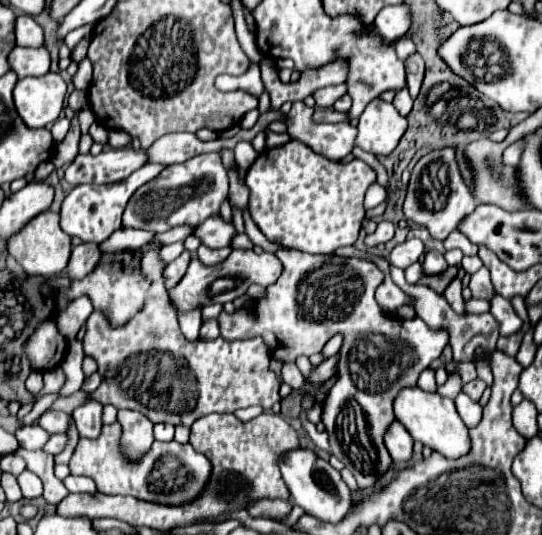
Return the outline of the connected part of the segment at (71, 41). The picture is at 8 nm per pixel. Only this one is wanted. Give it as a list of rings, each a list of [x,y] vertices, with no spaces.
[[[86,25],[86,27],[80,27],[80,29],[72,31],[72,33],[68,33],[66,39],[64,39],[64,43],[68,45],[68,49],[74,49],[74,47],[78,45],[78,41],[80,41],[86,33],[92,33],[92,25]]]

